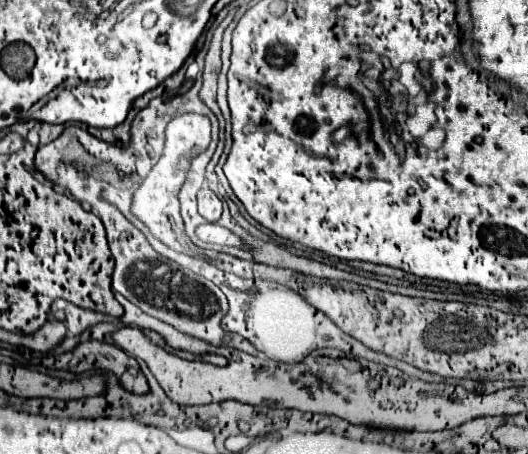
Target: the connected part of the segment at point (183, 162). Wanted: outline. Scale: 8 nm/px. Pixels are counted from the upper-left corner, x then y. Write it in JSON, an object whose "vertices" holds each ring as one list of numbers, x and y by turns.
{"vertices":[[187,112,187,114,175,116,167,124,167,130,165,130,165,150,163,150,163,156,151,168,151,172,147,174,147,178,143,180,139,190,135,192,133,206,131,206,135,216,141,222,145,222,149,226,149,230,161,242,165,242,169,248,185,252,189,256,203,256,205,252,201,248,197,248,189,240,189,236,185,234,183,218,181,218,181,212,179,212,179,190,181,190,181,186,185,182,187,170,191,168,193,158,199,156,201,152,205,152,209,142,211,142,211,122,209,122,207,116,195,114,195,112]]}

